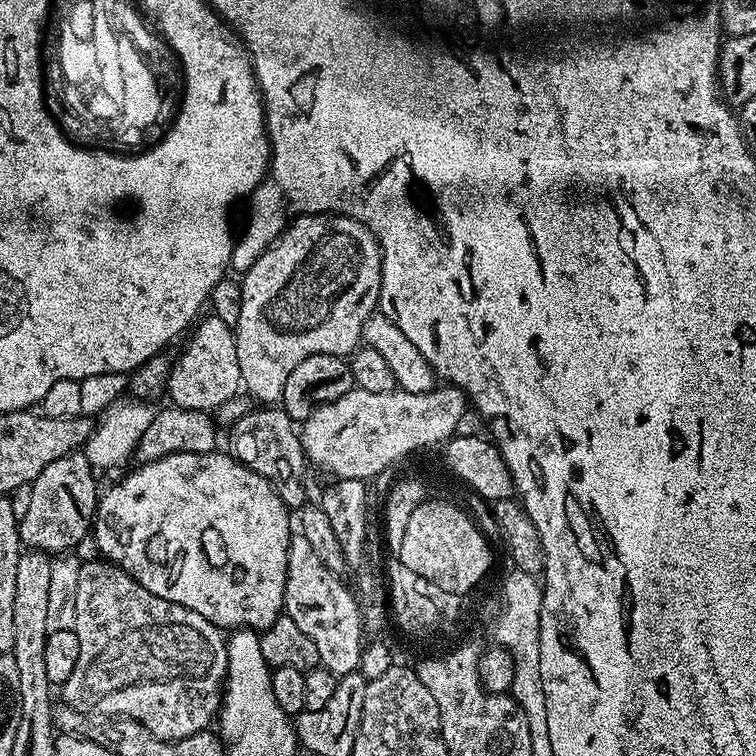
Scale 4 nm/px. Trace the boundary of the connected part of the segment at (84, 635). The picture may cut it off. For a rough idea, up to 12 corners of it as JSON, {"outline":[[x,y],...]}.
{"outline":[[81,564],[67,707],[162,740],[217,719],[228,645]]}

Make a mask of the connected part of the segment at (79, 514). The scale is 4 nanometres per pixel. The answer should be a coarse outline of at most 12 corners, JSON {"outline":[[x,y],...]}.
{"outline":[[77,450],[31,483],[25,549],[68,554],[93,531],[93,466]]}

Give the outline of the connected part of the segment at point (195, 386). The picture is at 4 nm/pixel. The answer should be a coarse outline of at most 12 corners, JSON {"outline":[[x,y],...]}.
{"outline":[[208,314],[168,375],[178,408],[215,413],[242,388],[233,325]]}

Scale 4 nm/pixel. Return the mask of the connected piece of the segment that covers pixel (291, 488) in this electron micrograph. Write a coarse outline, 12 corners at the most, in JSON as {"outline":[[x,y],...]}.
{"outline":[[280,406],[227,429],[229,453],[298,510],[308,461]]}

